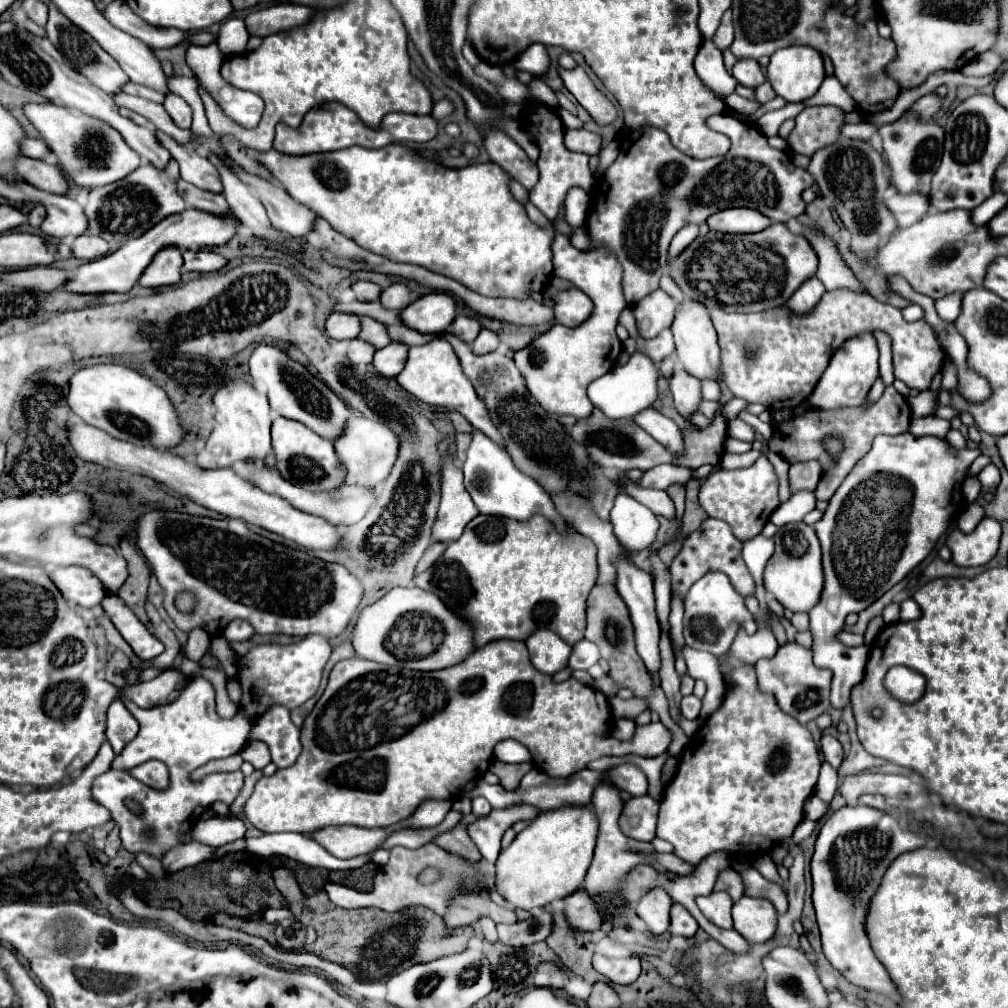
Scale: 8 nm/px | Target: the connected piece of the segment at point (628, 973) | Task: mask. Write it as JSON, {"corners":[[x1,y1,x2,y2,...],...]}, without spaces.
{"corners":[[593,955,593,967,605,975,609,981,619,985,633,983,641,973,639,957,623,957,623,959,609,959,603,955]]}

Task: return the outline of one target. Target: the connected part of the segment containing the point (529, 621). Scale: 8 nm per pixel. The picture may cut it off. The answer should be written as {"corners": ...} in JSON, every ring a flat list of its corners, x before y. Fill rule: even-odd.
{"corners":[[477,515,441,559,413,579,413,585,441,597,455,615,469,623,475,633,475,647,495,639,525,641,539,627,549,627,573,645,583,639,585,601,599,577,595,555,591,539,575,531,571,531,571,537,559,535,545,517,519,523]]}

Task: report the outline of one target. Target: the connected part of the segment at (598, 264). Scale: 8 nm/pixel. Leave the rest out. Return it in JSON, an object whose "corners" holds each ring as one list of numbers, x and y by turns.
{"corners":[[555,231,553,273,557,277,573,281,581,291,585,291,593,299,595,309,591,317,575,329,555,323,531,345,517,351,515,363,527,381,527,389,543,405,543,409,547,409,549,413,573,415,577,419,583,419,589,417,593,411,593,405,587,397,587,385,597,377,605,375,607,371,611,371,617,363,617,355,621,353,621,343,615,335,617,317,621,309,627,305,621,291,621,267,617,257,607,249,583,253,569,243,567,235]]}

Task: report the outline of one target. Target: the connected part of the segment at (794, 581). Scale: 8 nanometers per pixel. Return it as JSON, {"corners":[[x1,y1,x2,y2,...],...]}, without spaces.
{"corners":[[803,521,787,523,775,533,775,553,765,565,763,583,765,589,791,611,809,611,821,595,823,589,823,569,821,569,821,549,815,529]]}

